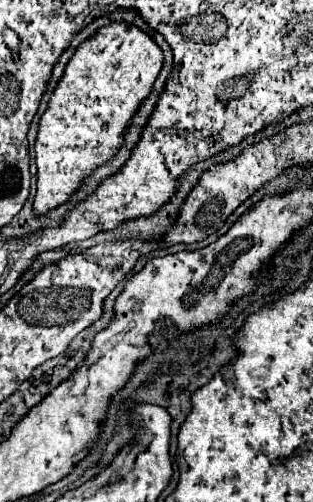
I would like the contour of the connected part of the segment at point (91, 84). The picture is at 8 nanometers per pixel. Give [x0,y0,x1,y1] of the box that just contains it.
[32,22,162,216]

